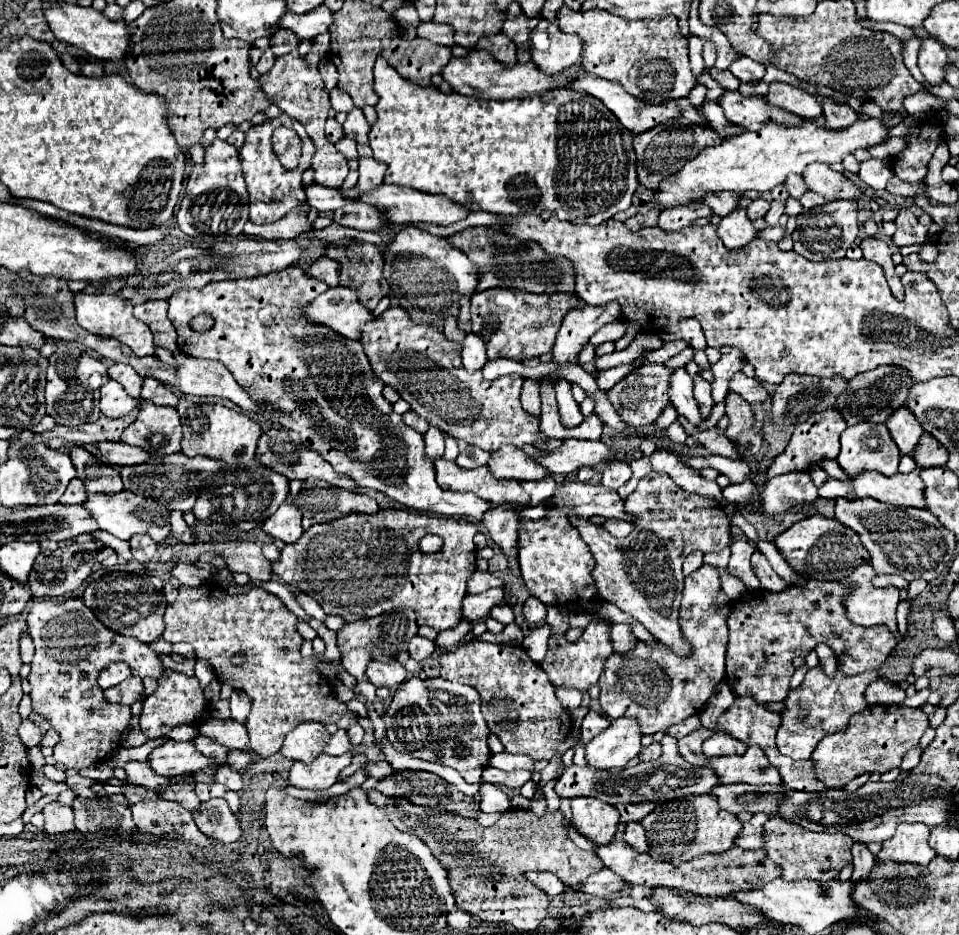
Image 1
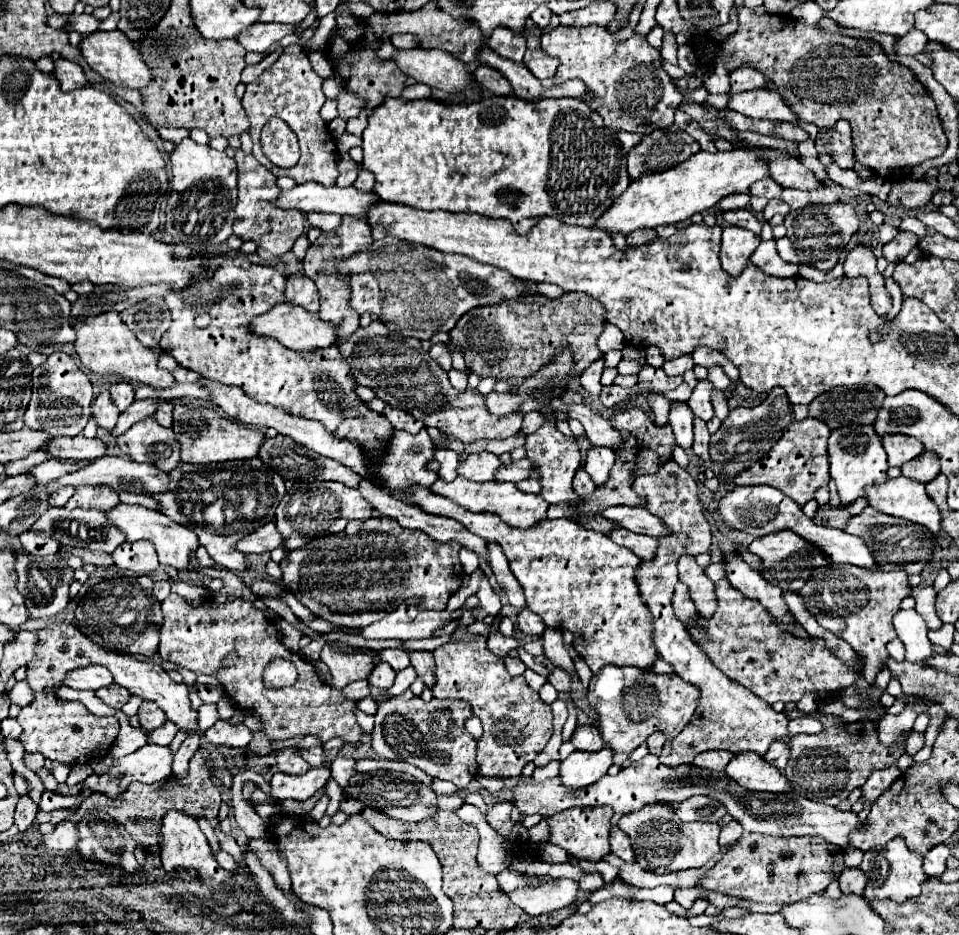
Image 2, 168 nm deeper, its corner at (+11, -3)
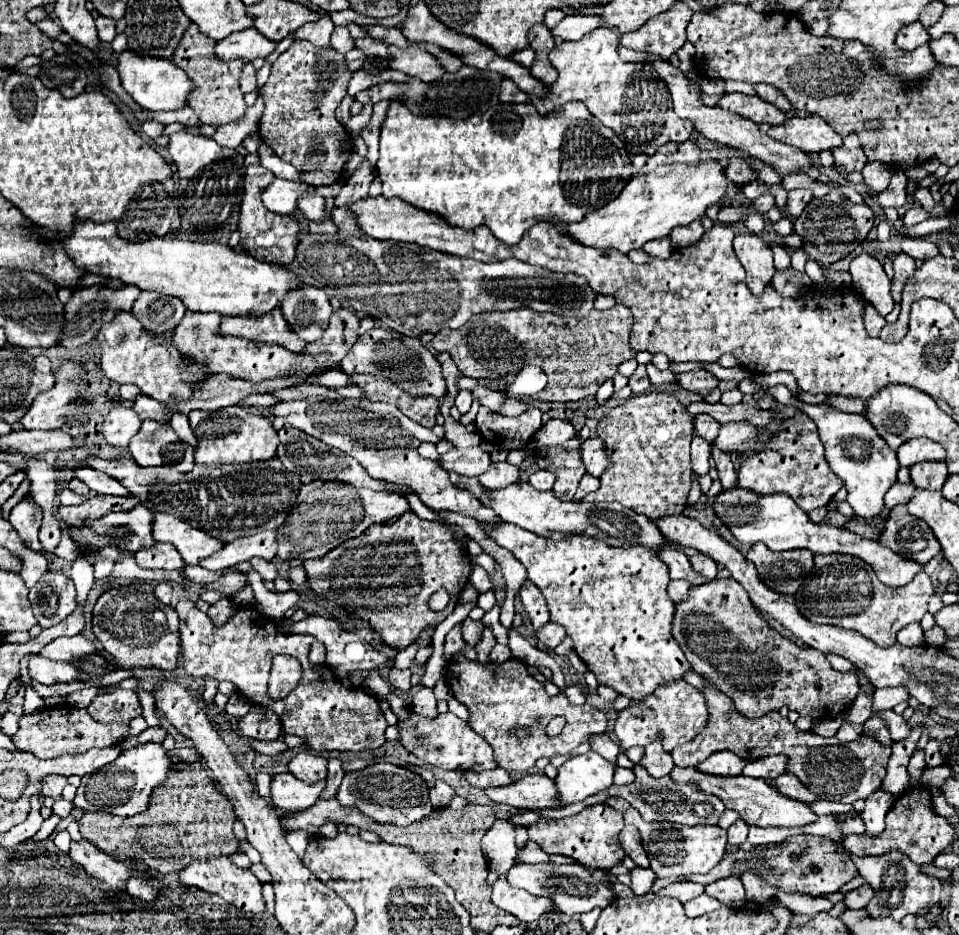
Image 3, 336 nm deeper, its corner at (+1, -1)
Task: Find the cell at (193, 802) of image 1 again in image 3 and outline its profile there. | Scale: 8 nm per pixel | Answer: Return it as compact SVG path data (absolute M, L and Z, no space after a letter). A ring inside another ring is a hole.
M226 855L194 859L188 867L184 867L178 873L178 877L180 877L180 883L184 887L198 887L198 889L204 889L208 893L220 895L224 901L228 901L230 905L238 907L244 913L262 913L266 909L262 893L260 893L260 881L248 869L236 867Z

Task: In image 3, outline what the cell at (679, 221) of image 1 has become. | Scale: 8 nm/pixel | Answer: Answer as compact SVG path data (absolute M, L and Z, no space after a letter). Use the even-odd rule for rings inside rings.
M692 221L690 225L684 227L674 227L674 233L670 233L670 239L674 241L676 249L682 249L694 241L698 241L698 237L702 237L704 227L700 221Z

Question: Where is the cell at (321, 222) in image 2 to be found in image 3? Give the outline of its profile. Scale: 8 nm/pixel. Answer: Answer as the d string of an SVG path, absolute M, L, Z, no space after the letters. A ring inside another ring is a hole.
M320 195L314 197L302 197L302 201L298 201L298 209L304 213L306 219L316 221L316 223L324 223L328 219L328 209L326 209L326 201Z

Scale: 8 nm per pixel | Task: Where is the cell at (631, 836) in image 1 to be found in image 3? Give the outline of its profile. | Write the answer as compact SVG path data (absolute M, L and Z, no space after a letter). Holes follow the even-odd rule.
M626 825L620 833L620 845L624 847L626 855L638 865L638 867L648 867L648 857L642 849L642 841L640 841L640 833L634 825Z

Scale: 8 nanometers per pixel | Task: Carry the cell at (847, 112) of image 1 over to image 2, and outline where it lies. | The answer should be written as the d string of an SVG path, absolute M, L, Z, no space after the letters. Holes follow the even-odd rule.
M836 123L832 129L822 129L816 137L818 153L826 153L840 169L854 169L854 149L850 123Z

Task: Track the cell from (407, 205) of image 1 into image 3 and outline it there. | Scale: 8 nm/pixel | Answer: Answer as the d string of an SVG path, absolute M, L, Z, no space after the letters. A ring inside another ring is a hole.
M274 179L270 183L270 187L264 189L262 201L270 211L280 213L280 215L290 215L296 211L298 199L304 195L312 195L312 193L316 193L314 185L294 183L294 181L286 181L286 179Z

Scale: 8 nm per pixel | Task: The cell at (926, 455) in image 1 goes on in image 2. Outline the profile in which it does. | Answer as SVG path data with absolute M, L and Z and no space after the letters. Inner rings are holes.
M924 451L920 457L902 465L902 475L908 479L916 479L920 483L930 483L940 473L938 455L932 451Z

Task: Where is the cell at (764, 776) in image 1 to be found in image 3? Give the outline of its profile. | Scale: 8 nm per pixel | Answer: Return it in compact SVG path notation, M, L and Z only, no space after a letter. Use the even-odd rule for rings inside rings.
M790 773L778 775L776 779L772 779L772 785L774 785L778 791L782 791L786 797L794 797L794 799L798 799L798 801L812 803L812 801L818 799L818 797L814 797L814 793L810 793L810 791L798 781L798 777L794 777L794 775L790 775Z

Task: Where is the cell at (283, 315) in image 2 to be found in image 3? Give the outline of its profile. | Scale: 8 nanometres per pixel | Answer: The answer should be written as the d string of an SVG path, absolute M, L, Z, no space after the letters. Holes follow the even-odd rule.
M280 307L264 313L260 317L224 317L220 325L220 333L228 333L234 337L246 337L250 341L262 343L280 343L290 351L300 353L306 349L306 341L298 337L298 333L286 323Z

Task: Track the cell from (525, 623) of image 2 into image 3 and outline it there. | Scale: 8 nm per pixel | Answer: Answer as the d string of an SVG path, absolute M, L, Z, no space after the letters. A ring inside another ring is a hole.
M548 621L546 625L542 625L538 631L536 631L536 639L540 643L544 643L548 649L554 649L566 635L566 629L562 629L562 625L558 623L552 623Z

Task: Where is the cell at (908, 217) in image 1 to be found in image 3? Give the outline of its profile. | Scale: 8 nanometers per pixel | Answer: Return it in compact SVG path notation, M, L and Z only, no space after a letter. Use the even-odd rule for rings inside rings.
M898 253L894 259L894 285L892 285L892 297L898 303L902 289L904 289L904 281L914 273L916 269L916 261L906 255L906 253Z

